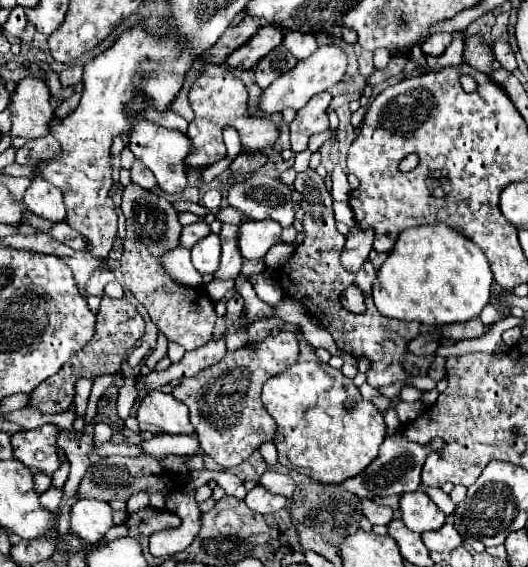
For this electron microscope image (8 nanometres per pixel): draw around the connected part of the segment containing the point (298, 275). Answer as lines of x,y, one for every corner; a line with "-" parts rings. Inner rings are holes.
305,170
297,174
295,178
295,190
301,192
301,208
305,210
303,218
303,232
305,240
301,246
295,248
293,256
275,270
277,282
283,290
285,296
297,300
303,304
319,322
321,326
333,336
337,348
345,354
351,354
353,358
367,358
371,360
371,368
367,372
367,384
373,388
383,388
391,386
395,382
407,382
409,376
427,376
427,370
431,362
435,360
435,354
431,356
417,356
407,350
407,344
411,342
411,336
417,336
421,332
419,322
399,322
393,318
387,318
379,314
379,310
373,304
371,298
371,284
375,280
375,268
371,262
365,262
358,273
351,274
341,266
339,254
345,244
343,234
335,228
335,218
333,218
333,200
325,190
323,178
313,172
-
357,282
365,294
365,304
367,310
361,316
355,316
339,304
341,292
351,284

